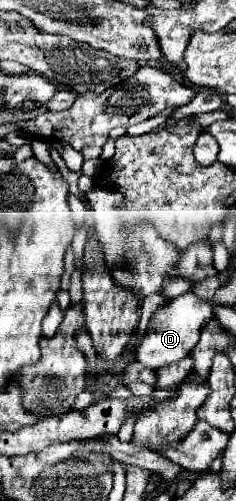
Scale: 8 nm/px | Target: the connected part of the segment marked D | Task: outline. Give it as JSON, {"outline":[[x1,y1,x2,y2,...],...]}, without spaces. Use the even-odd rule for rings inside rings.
{"outline":[[188,292,184,296,178,296,170,302,166,302,164,306,158,306,156,312,152,314,150,320,150,330,142,336,142,342,136,344,136,360,152,370,174,364,182,358,186,358,190,354,190,350,196,346,200,330,214,320,214,310,212,310,212,302,206,302,202,298,198,298,196,294]]}

